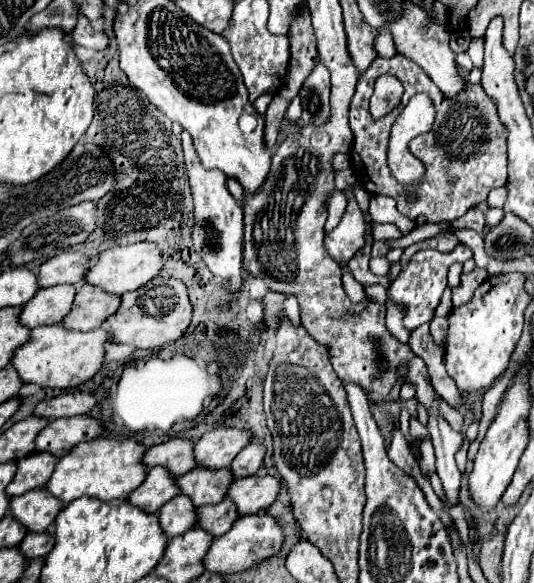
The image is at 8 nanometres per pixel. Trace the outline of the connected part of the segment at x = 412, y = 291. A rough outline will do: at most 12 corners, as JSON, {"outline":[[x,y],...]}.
{"outline":[[414,253],[388,287],[404,305],[408,331],[430,321],[448,281],[448,267],[474,253]]}

